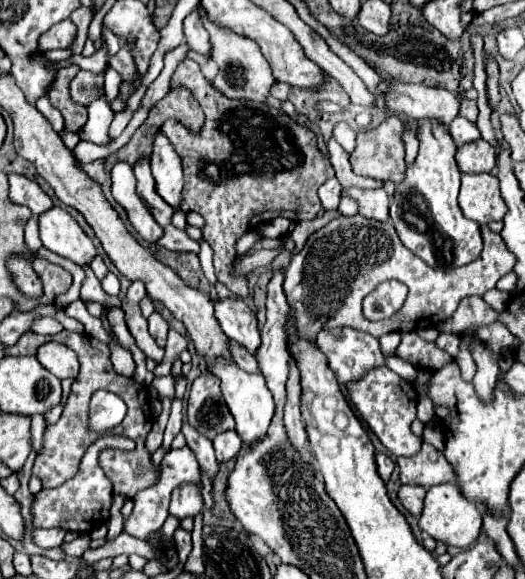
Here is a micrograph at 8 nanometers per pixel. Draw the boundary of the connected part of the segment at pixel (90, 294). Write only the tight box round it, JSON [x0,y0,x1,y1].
[80,265,122,309]

